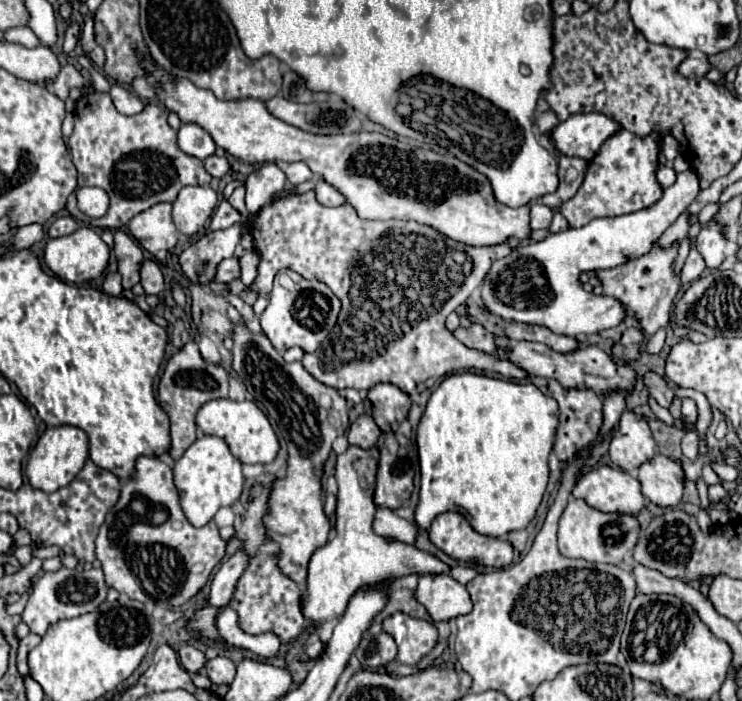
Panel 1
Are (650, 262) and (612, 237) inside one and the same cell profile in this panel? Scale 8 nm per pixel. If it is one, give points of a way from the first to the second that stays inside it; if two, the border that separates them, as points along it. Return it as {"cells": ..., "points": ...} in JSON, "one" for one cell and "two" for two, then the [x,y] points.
{"cells":"two","points":[[592,273],[599,269],[612,269],[628,258],[640,257],[640,254],[648,253],[648,250],[652,247],[652,242],[657,242]]}

